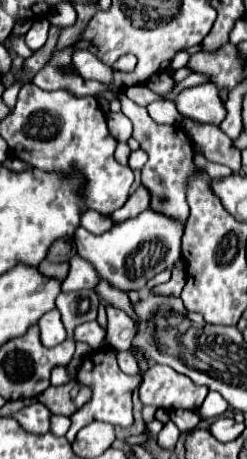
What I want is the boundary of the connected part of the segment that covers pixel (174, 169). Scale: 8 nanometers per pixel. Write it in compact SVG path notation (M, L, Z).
M113 87L113 91L119 93L121 97L121 111L131 119L133 123L133 139L139 141L139 147L149 155L149 161L141 169L141 185L147 187L151 201L149 209L163 213L171 219L177 219L179 223L185 223L189 217L189 205L185 201L185 181L189 175L195 171L193 167L193 149L187 133L183 131L181 125L157 125L145 107L133 103L131 99L125 97L123 89Z

